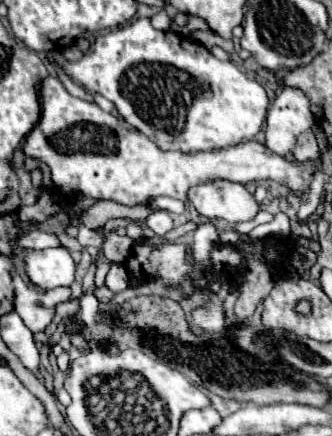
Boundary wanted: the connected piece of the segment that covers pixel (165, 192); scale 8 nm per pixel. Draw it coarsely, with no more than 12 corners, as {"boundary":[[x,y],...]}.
{"boundary":[[48,76],[24,154],[62,198],[186,200],[304,172],[254,140],[166,152]]}

